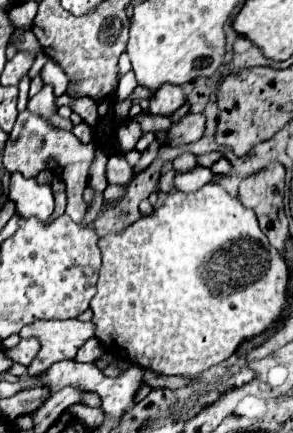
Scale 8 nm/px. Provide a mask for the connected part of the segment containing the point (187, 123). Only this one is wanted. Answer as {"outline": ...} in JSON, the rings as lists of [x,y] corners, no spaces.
{"outline":[[[187,114],[179,122],[173,122],[167,130],[167,146],[183,146],[199,140],[205,130],[203,114]]]}

